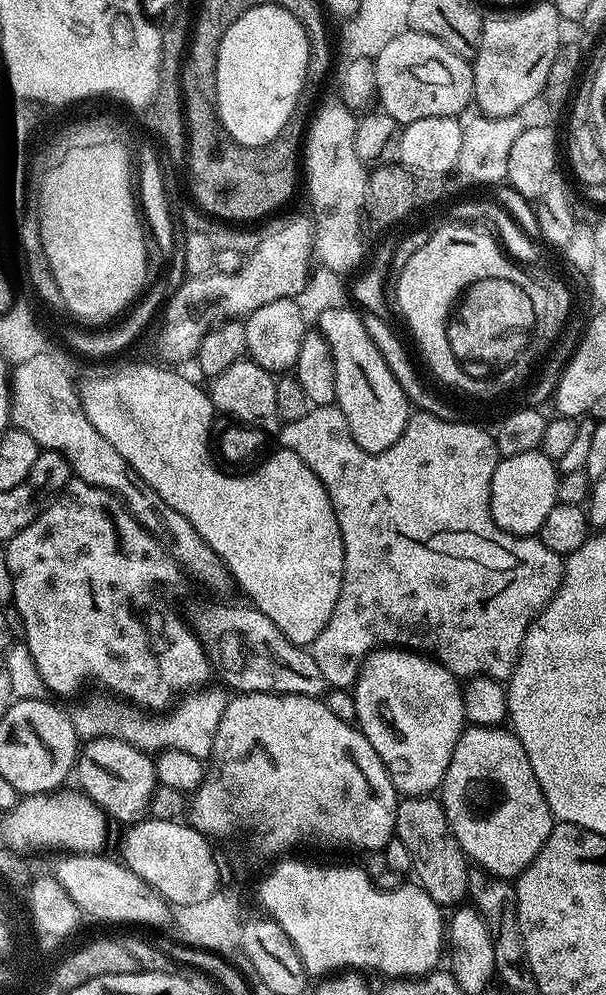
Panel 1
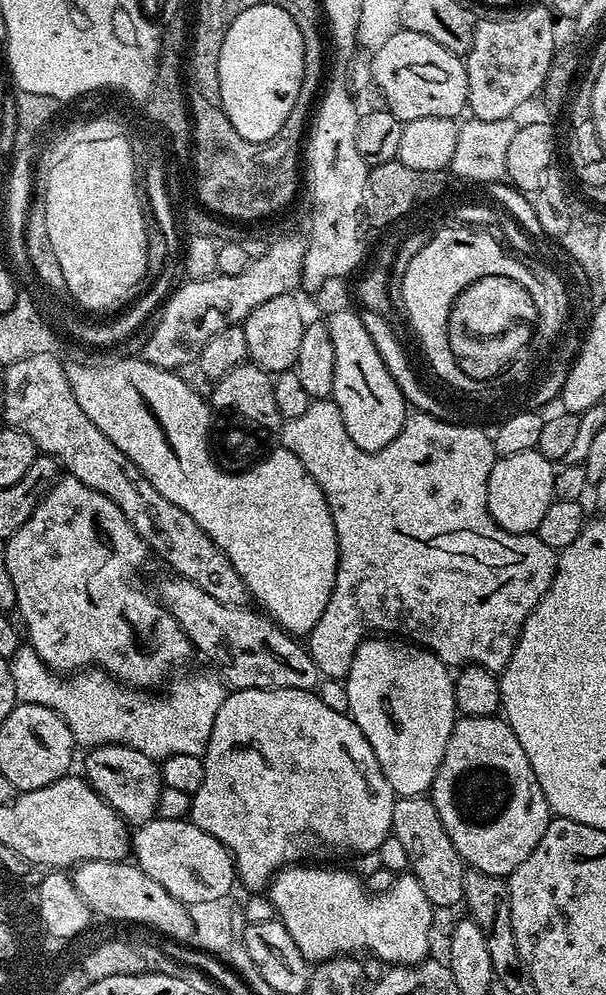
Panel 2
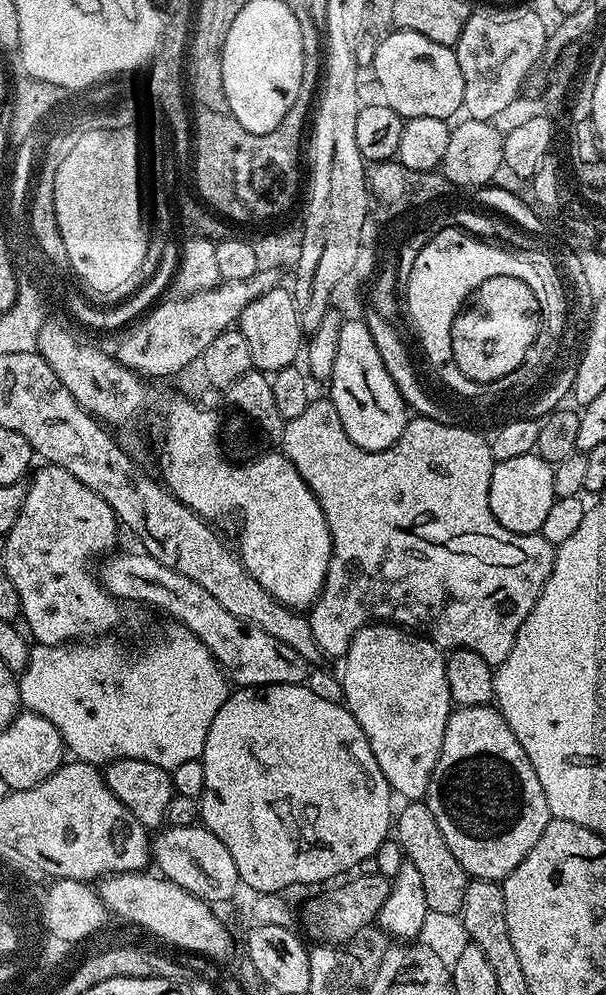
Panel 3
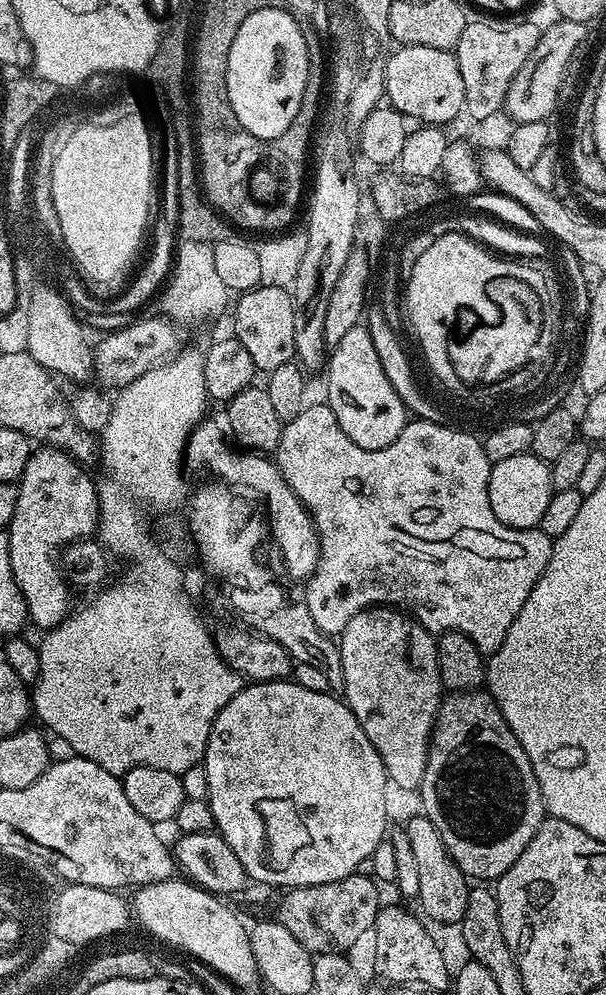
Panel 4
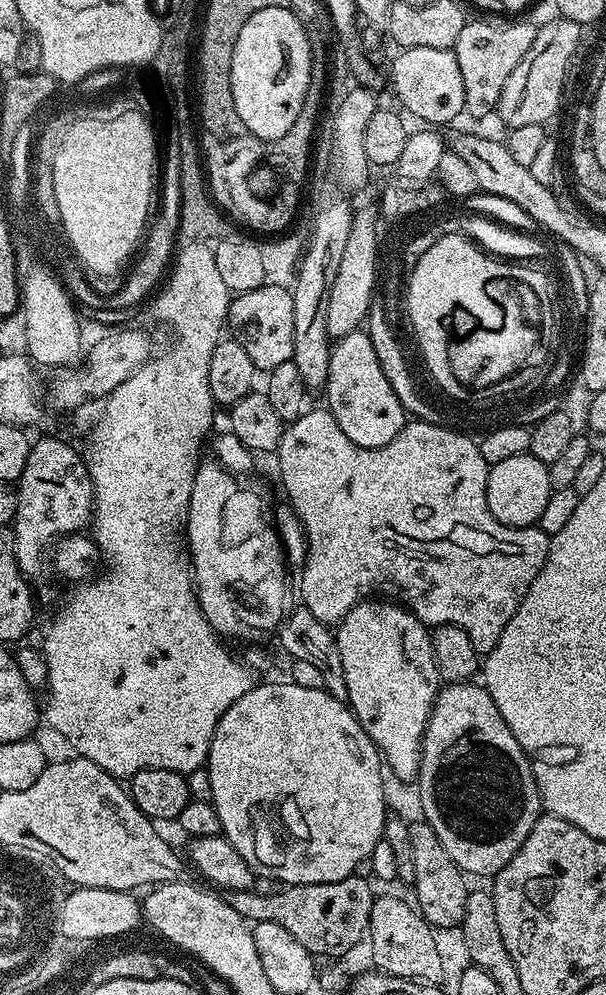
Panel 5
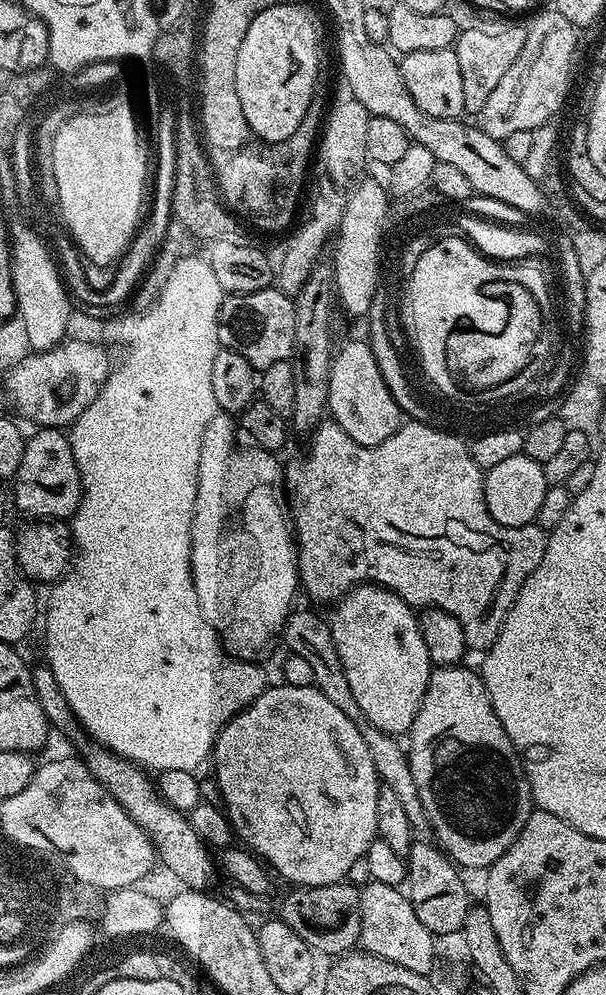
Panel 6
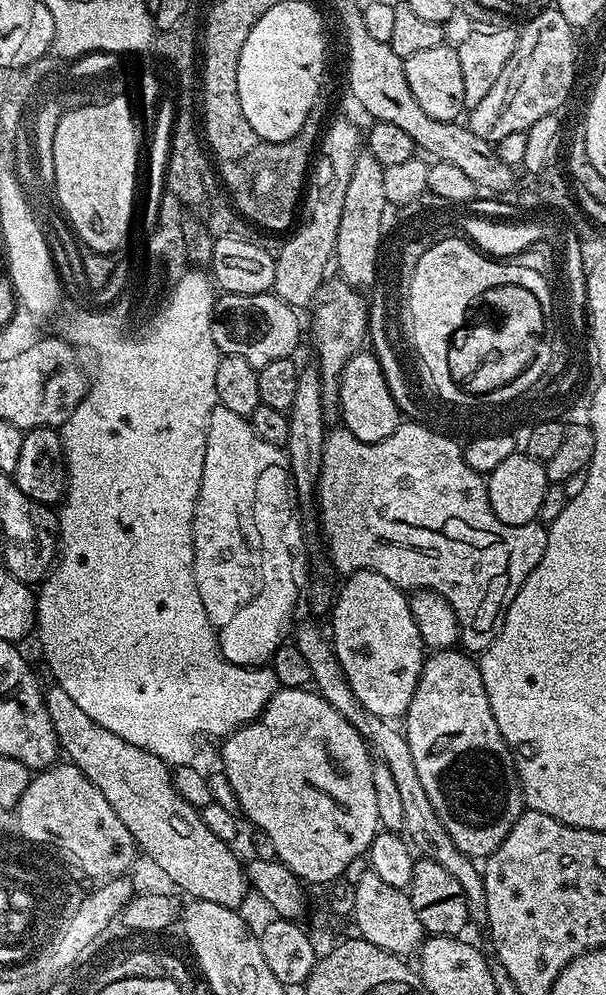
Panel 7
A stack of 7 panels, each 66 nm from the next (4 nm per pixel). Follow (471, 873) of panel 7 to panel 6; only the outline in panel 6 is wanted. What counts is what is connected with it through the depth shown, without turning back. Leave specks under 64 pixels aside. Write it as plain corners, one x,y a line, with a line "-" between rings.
296,610
289,615
282,629
282,640
283,636
285,642
288,643
287,651
306,658
307,664
314,669
315,687
319,688
322,694
326,694
326,698
330,698
330,702
334,702
334,706
338,706
338,710
342,710
342,714
346,714
346,718
350,718
356,723
366,742
366,750
370,750
370,758
374,758
374,766
383,787
394,790
394,794
398,794
398,798
406,810
406,818
410,818
413,829
427,829
429,827
428,815
424,812
423,802
418,798
418,786
414,782
414,774
410,770
405,745
401,741
399,744
396,741
399,739
393,733
378,730
378,726
374,726
364,717
358,702
354,702
350,682
346,682
346,674
342,670
342,662
338,658
338,650
332,641
331,623
325,617
323,620
322,617
315,616
312,612

